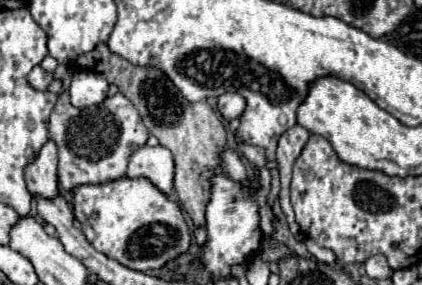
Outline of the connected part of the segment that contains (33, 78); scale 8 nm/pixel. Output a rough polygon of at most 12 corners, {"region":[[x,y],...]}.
{"region":[[41,66],[29,74],[29,84],[35,90],[47,90],[53,82],[53,72]]}

